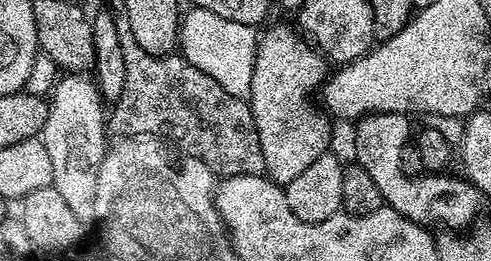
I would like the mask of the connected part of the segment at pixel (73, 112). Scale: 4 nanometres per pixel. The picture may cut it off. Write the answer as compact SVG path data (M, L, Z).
M63 74L60 77L55 94L49 98L41 139L53 162L52 185L61 194L61 198L69 202L79 219L87 222L95 216L95 191L99 177L97 165L102 160L108 143L107 136L103 133L105 102L100 96L96 81L90 75Z

